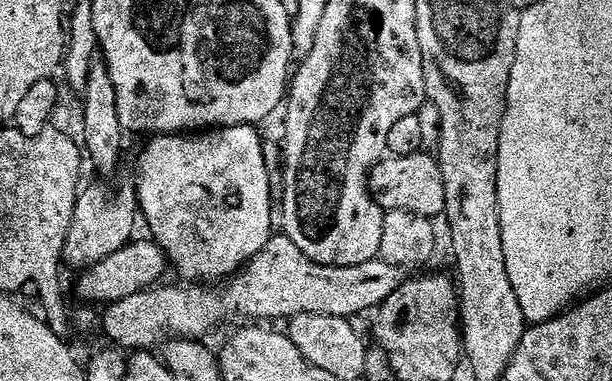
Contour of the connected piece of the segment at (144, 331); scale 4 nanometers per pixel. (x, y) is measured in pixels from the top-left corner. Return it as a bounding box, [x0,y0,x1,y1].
[100,233,407,353]

